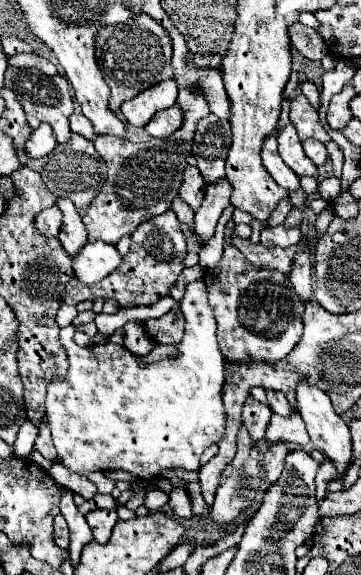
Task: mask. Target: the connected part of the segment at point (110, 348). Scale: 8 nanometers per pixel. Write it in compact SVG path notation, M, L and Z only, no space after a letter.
M203 281L187 285L181 301L185 317L185 337L179 343L179 357L161 359L151 365L141 365L135 355L123 345L101 343L91 347L79 347L73 341L75 327L61 329L59 339L69 355L69 371L63 379L55 379L47 387L47 423L51 427L53 443L57 447L61 463L79 475L93 471L129 471L139 481L155 481L157 475L171 473L175 469L199 471L201 453L217 443L225 431L225 411L221 401L223 391L223 355L215 339L215 315L207 303L207 289Z

